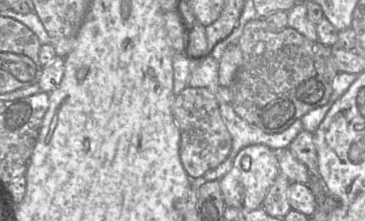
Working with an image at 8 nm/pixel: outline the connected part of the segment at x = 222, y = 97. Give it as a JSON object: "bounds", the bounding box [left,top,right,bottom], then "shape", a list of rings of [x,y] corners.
{"bounds":[173,86,232,181],"shape":[[[186,86],[175,98],[173,104],[173,116],[180,132],[180,160],[192,181],[203,181],[204,174],[225,161],[232,148],[232,137],[224,124],[220,114],[221,102],[229,103],[229,88],[220,88],[216,94],[206,88],[195,88]]]}

